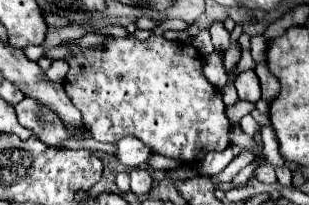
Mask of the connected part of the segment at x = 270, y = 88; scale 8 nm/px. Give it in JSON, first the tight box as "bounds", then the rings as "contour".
{"bounds":[255,63,279,103],"contour":[[[259,63],[257,67],[255,67],[255,73],[257,73],[257,77],[259,77],[259,81],[261,81],[261,91],[263,91],[263,101],[267,101],[267,103],[271,103],[277,95],[279,95],[279,83],[277,83],[277,77],[273,77],[271,73],[269,73],[269,69],[265,67],[265,63]]]}

